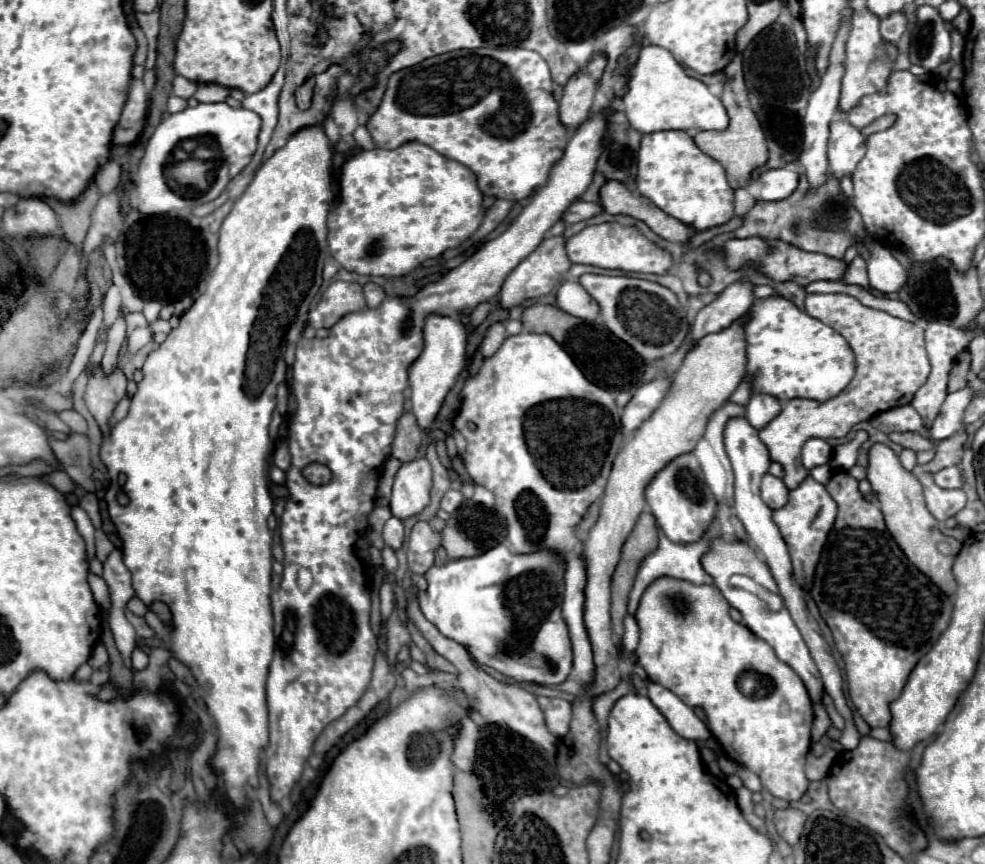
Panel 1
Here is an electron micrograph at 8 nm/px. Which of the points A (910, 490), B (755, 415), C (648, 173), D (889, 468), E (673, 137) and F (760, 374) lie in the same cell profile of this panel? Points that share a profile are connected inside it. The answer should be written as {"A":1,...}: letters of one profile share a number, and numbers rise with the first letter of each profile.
{"A":1,"B":2,"C":3,"D":1,"E":3,"F":4}

